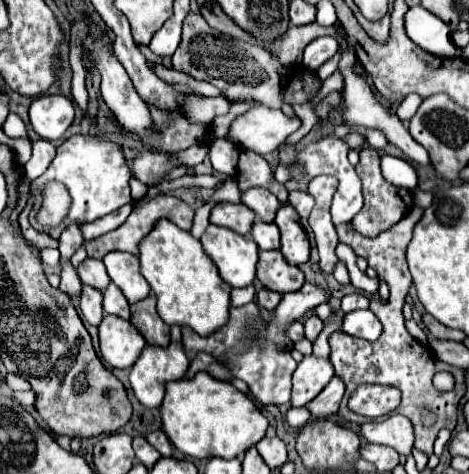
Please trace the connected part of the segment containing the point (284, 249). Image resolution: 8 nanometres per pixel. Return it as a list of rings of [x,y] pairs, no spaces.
[[[290,204],[280,206],[280,210],[276,212],[274,224],[280,230],[280,244],[282,244],[280,252],[284,254],[284,258],[294,266],[308,262],[310,242],[308,242],[304,228],[298,222],[296,210]]]

